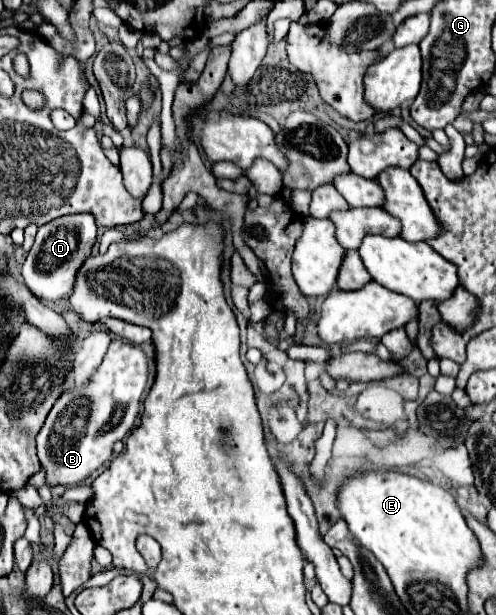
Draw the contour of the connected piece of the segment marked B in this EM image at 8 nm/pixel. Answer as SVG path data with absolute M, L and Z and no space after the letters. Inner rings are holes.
M118 337L112 339L108 353L94 379L74 395L62 395L36 435L38 459L46 469L46 481L54 485L78 485L112 457L112 445L126 437L140 411L140 399L146 389L146 355L140 347Z

